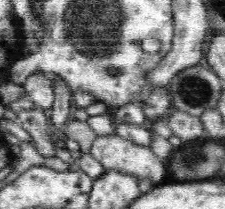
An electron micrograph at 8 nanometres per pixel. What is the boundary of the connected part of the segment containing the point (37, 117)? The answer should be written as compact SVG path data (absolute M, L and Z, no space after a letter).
M34 107L33 109L21 110L16 113L17 122L27 130L33 138L36 150L44 157L56 156L54 143L49 137L49 119L46 118L43 109Z

